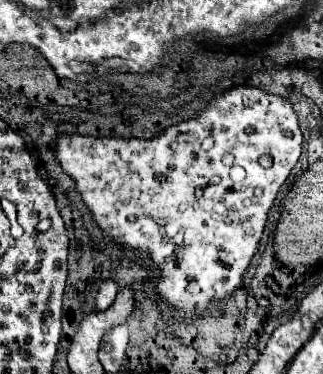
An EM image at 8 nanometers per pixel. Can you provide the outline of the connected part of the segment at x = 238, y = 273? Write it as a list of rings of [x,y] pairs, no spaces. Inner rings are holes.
[[[233,86],[233,88],[229,88],[229,92],[215,94],[209,100],[209,104],[195,118],[183,120],[179,124],[171,124],[167,130],[163,130],[163,134],[157,134],[157,136],[153,136],[149,140],[141,140],[141,138],[93,138],[93,136],[79,136],[79,134],[57,134],[53,144],[51,144],[51,152],[57,158],[57,162],[61,164],[63,172],[69,178],[73,178],[75,188],[81,194],[83,204],[91,212],[93,222],[97,224],[101,234],[109,236],[123,250],[145,252],[149,256],[149,260],[153,262],[155,272],[159,274],[157,280],[155,280],[155,290],[161,294],[163,302],[171,308],[173,320],[191,324],[197,318],[203,318],[203,314],[217,300],[221,300],[221,302],[227,300],[243,284],[245,270],[247,270],[253,254],[259,248],[259,240],[261,240],[263,228],[267,224],[267,214],[269,214],[269,210],[271,210],[271,206],[275,202],[275,196],[277,196],[281,184],[287,180],[291,168],[297,164],[297,160],[301,156],[301,144],[303,144],[303,134],[299,130],[299,120],[297,120],[297,114],[293,110],[293,104],[285,96],[267,94],[267,92],[263,92],[261,88],[255,88],[255,86]],[[171,230],[177,230],[177,240],[173,240]],[[179,240],[189,240],[189,242],[183,242],[185,252],[179,252]]]

